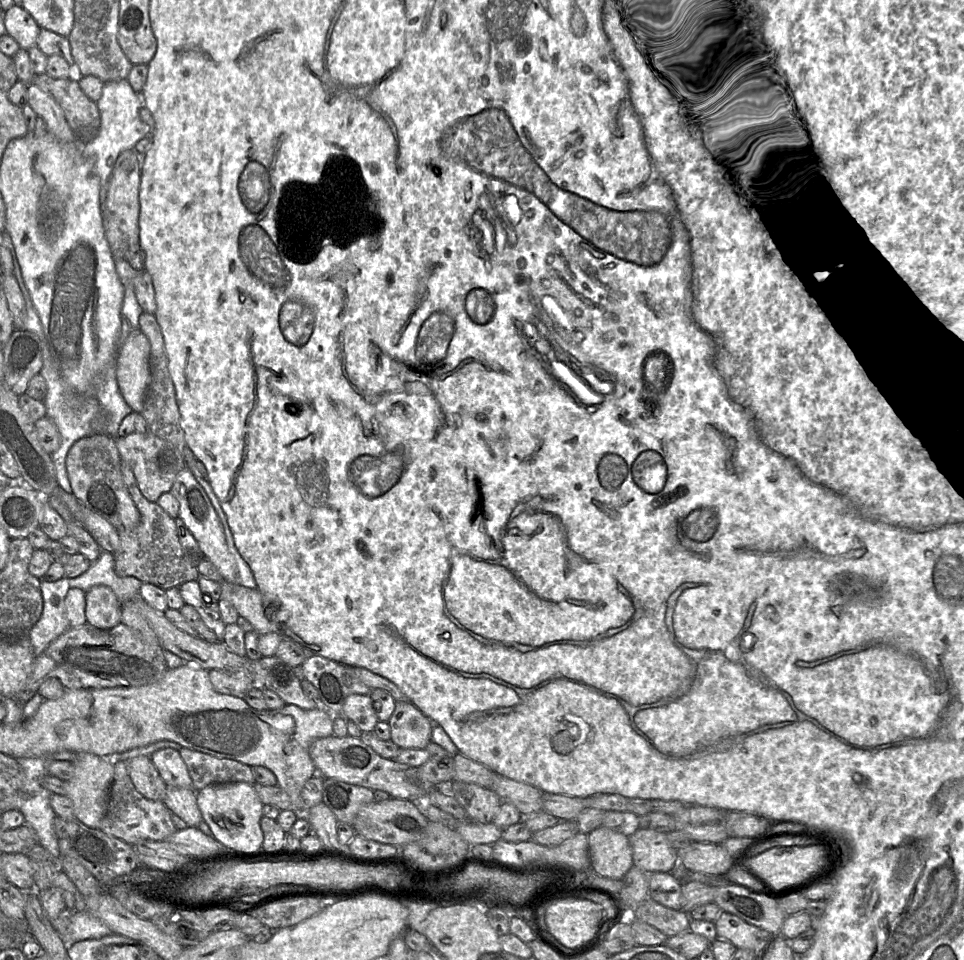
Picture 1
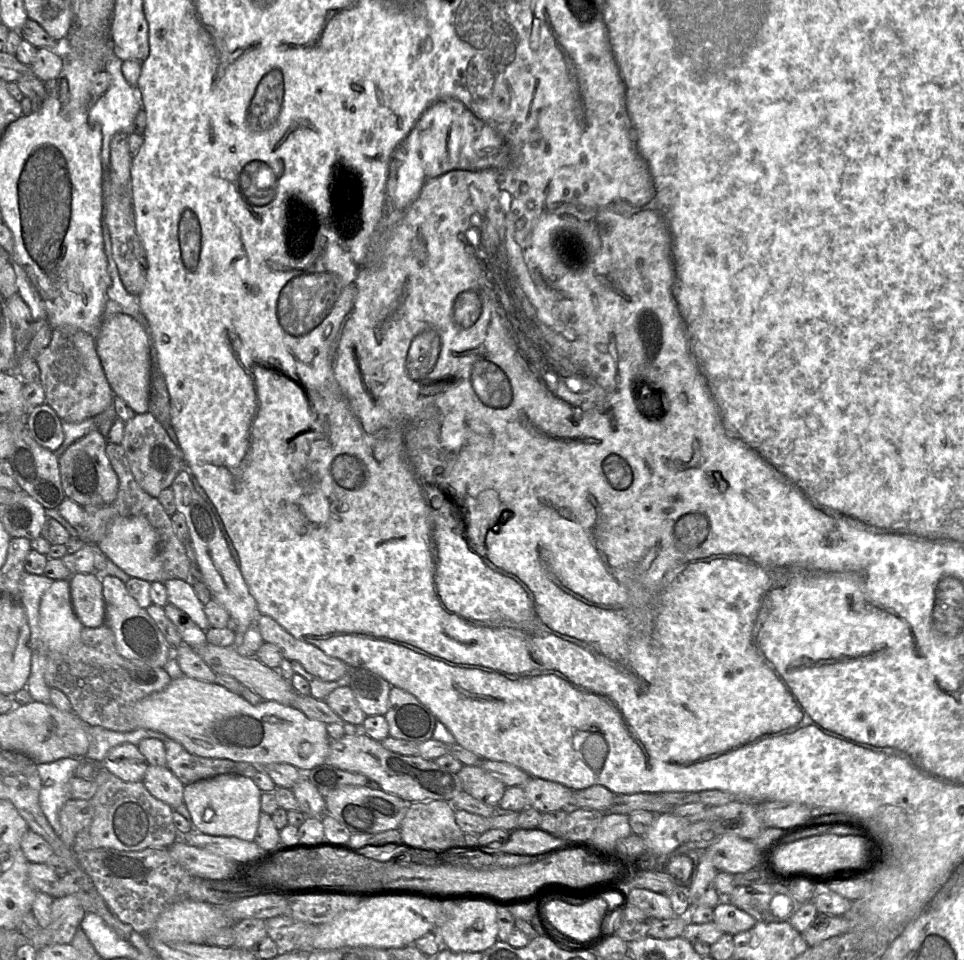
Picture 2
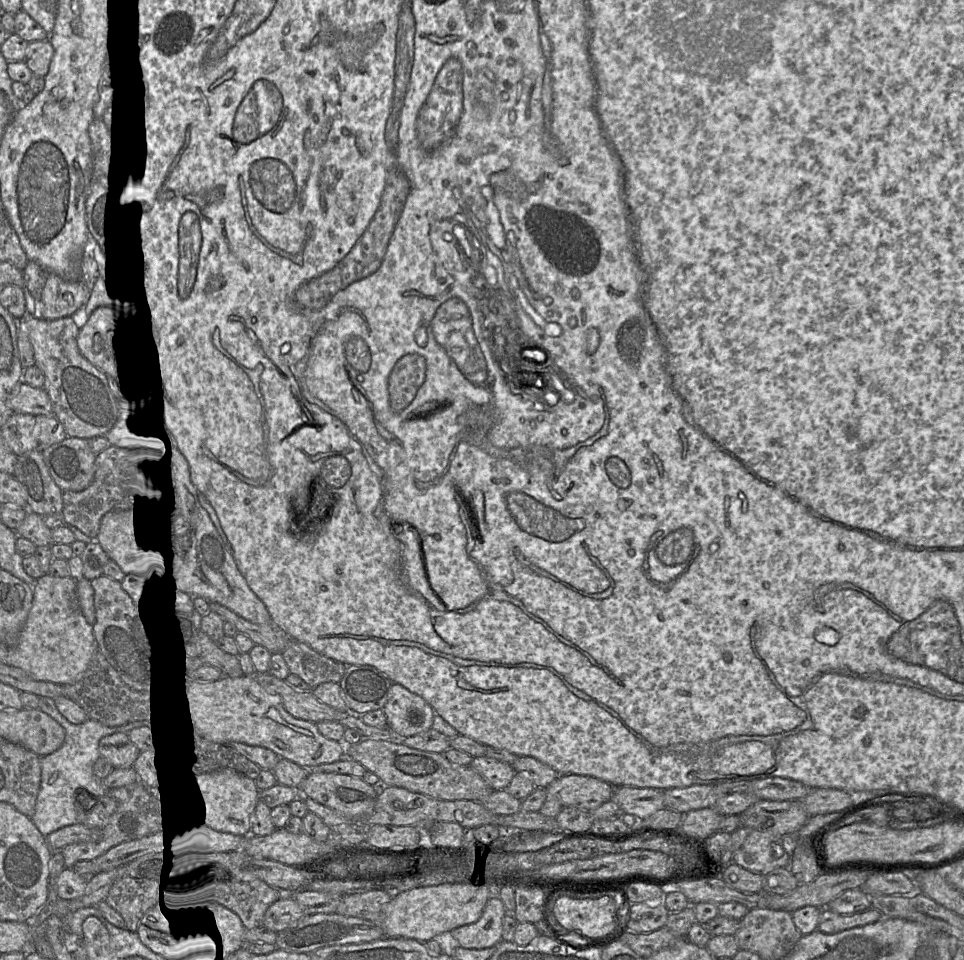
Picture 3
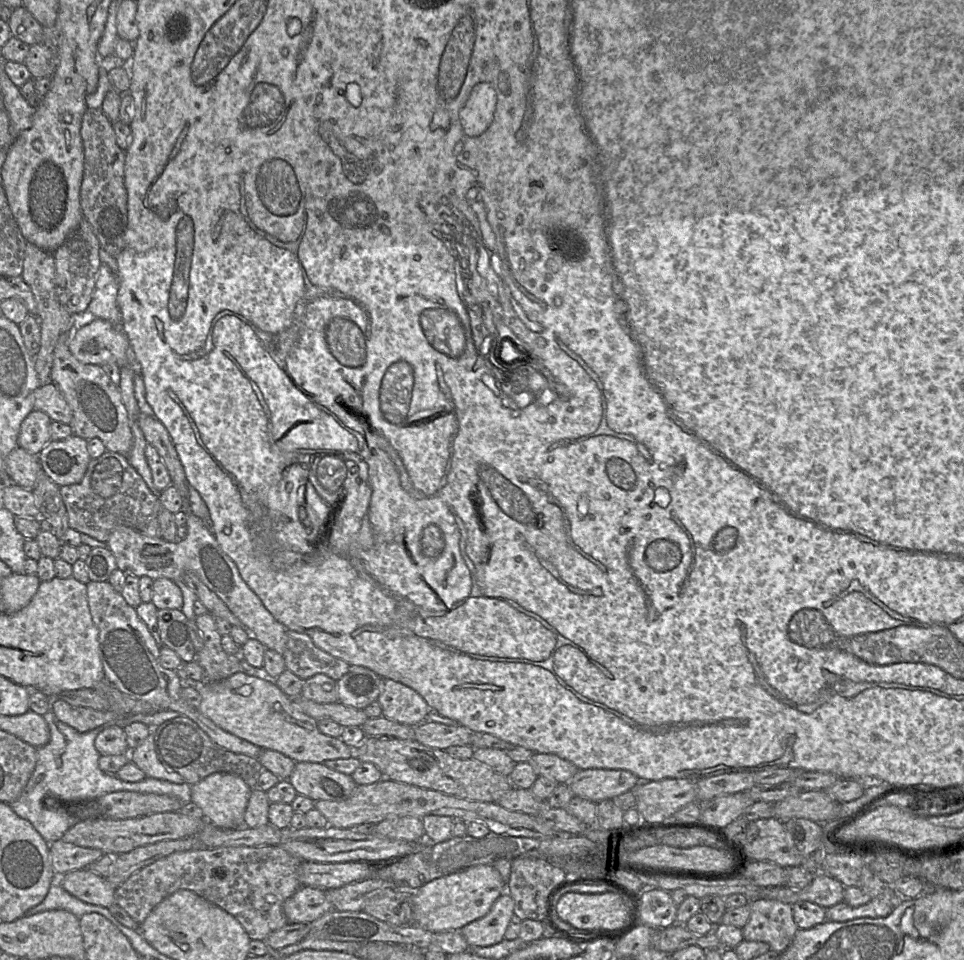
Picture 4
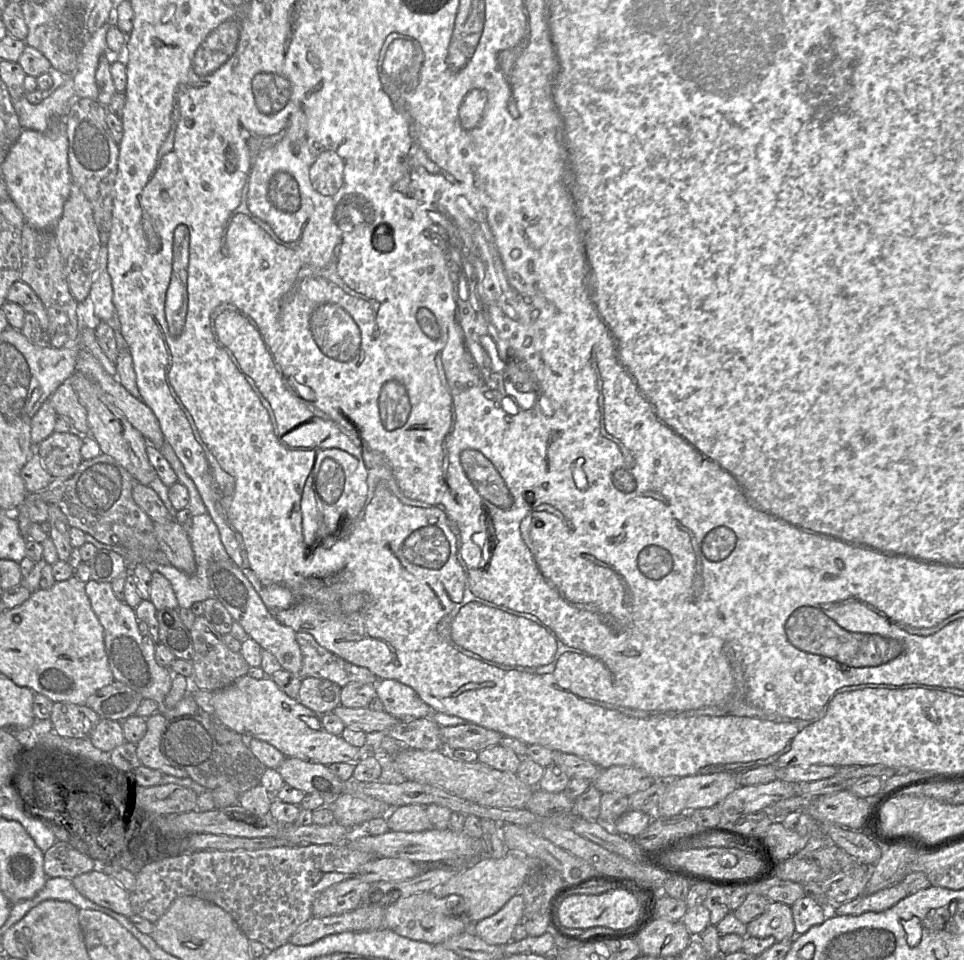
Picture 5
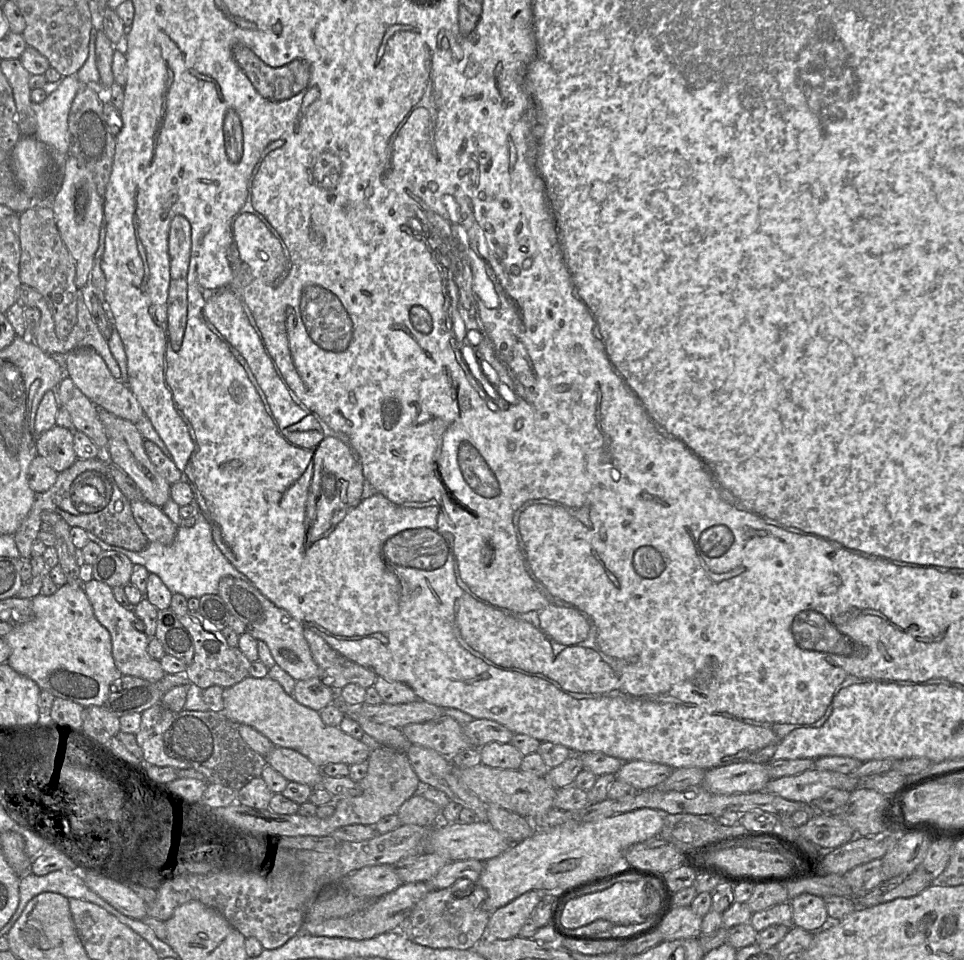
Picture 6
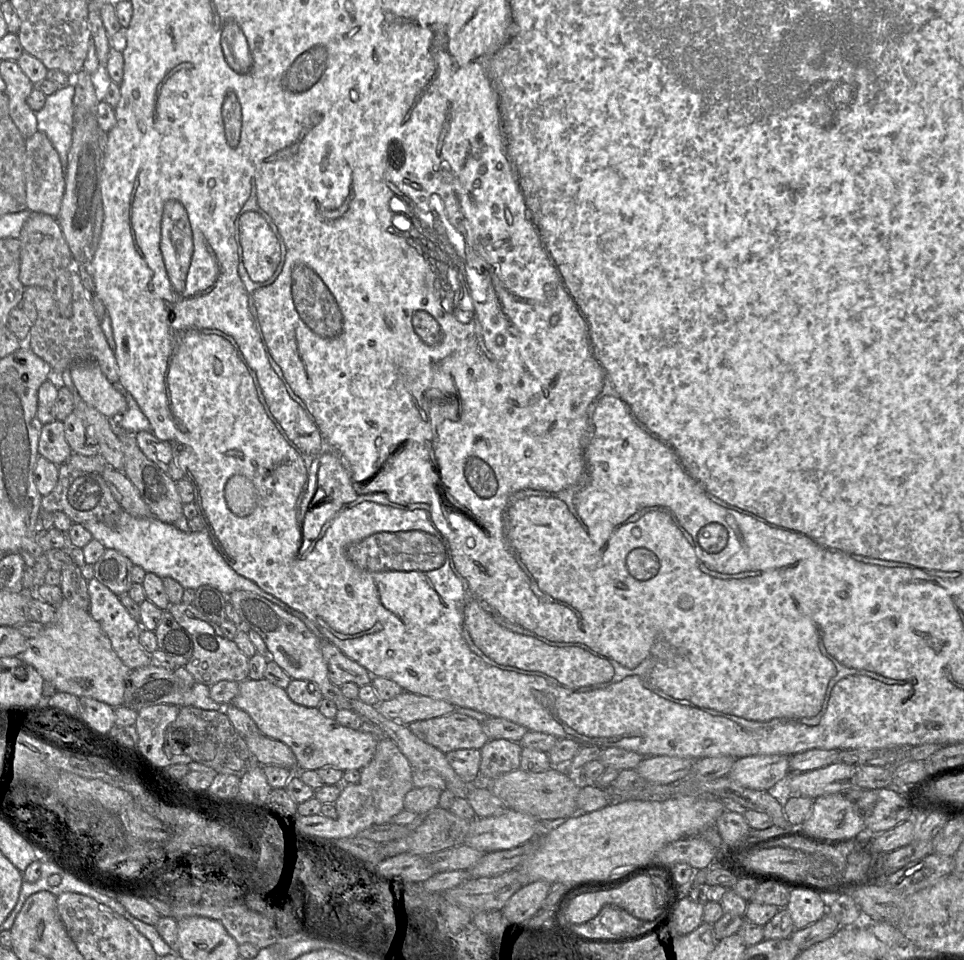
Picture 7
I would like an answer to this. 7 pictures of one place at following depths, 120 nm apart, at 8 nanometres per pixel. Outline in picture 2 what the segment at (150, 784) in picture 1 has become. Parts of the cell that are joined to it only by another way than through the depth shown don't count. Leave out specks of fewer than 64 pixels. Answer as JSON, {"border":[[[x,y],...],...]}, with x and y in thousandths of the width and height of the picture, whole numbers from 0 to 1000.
{"border":[[[128,774],[112,782],[107,798],[130,815],[147,815],[154,796],[141,776]]]}

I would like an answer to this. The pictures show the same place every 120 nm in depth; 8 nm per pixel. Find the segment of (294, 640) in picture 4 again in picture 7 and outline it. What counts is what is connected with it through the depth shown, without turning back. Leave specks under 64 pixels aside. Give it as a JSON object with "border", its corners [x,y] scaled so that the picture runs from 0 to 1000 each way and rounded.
{"border":[[[333,667],[333,678],[340,693],[340,704],[346,715],[353,716],[360,710],[371,716],[385,713],[387,704],[374,693],[357,682],[348,672]]]}

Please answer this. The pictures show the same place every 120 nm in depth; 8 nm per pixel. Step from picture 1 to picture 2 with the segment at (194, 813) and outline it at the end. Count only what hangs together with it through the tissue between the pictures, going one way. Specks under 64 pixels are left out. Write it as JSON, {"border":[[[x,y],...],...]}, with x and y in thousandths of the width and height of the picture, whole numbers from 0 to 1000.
{"border":[[[154,797],[147,816],[161,831],[178,843],[191,836],[192,819],[173,798]]]}

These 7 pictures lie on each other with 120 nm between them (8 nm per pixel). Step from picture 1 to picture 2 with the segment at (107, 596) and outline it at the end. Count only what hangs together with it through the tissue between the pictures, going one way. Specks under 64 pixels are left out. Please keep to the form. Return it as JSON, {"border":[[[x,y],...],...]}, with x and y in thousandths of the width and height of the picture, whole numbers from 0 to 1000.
{"border":[[[77,597],[72,605],[75,631],[85,651],[91,654],[106,652],[109,627],[105,603],[96,597]]]}

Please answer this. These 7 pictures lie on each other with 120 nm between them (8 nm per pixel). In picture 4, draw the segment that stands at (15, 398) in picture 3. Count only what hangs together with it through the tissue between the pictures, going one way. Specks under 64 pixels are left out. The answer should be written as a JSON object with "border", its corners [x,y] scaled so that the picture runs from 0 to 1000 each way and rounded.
{"border":[[[52,397],[34,408],[35,427],[47,429],[54,439],[72,442],[76,435],[76,429],[60,406],[57,400]]]}

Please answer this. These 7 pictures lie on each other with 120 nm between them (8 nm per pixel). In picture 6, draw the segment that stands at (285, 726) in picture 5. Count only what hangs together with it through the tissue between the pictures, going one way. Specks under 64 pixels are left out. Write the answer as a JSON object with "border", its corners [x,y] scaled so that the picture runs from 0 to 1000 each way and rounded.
{"border":[[[255,705],[241,716],[232,718],[231,743],[245,754],[255,754],[276,767],[284,777],[301,779],[335,800],[344,795],[361,798],[379,794],[385,784],[374,771],[357,764],[352,757],[339,756],[331,742],[310,733],[293,715],[279,705]]]}

